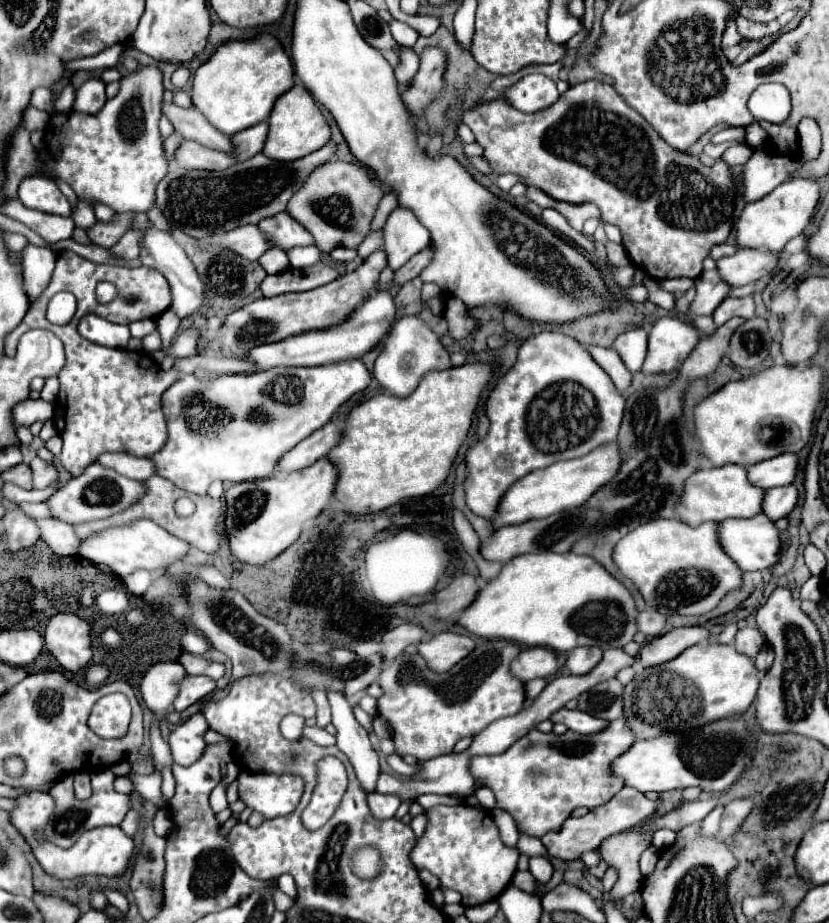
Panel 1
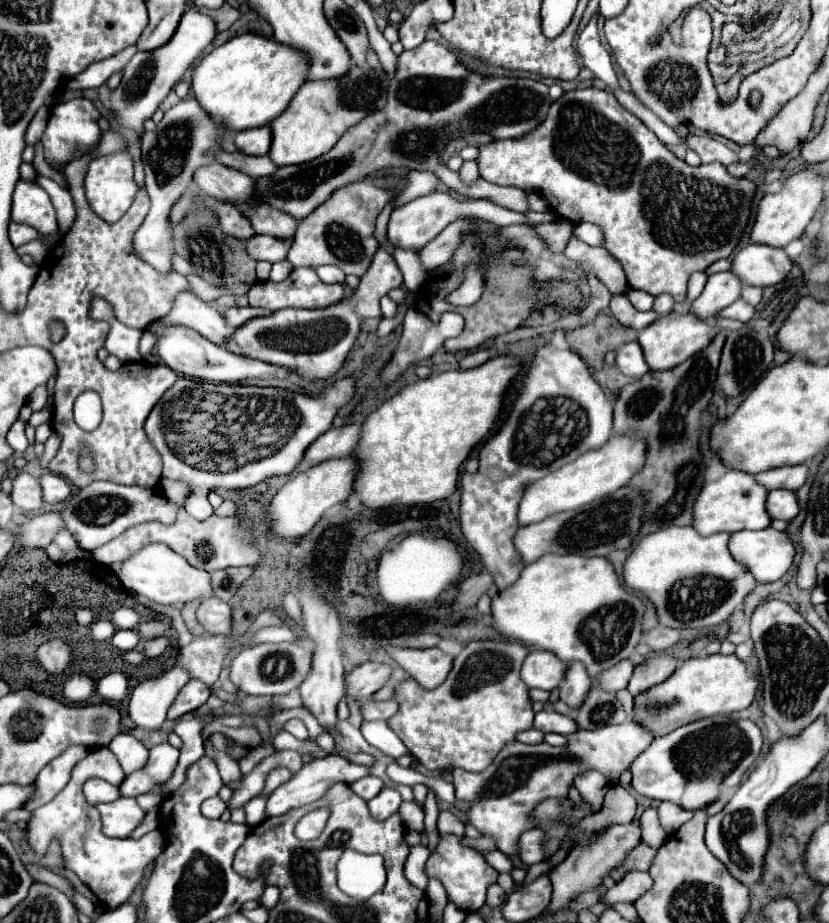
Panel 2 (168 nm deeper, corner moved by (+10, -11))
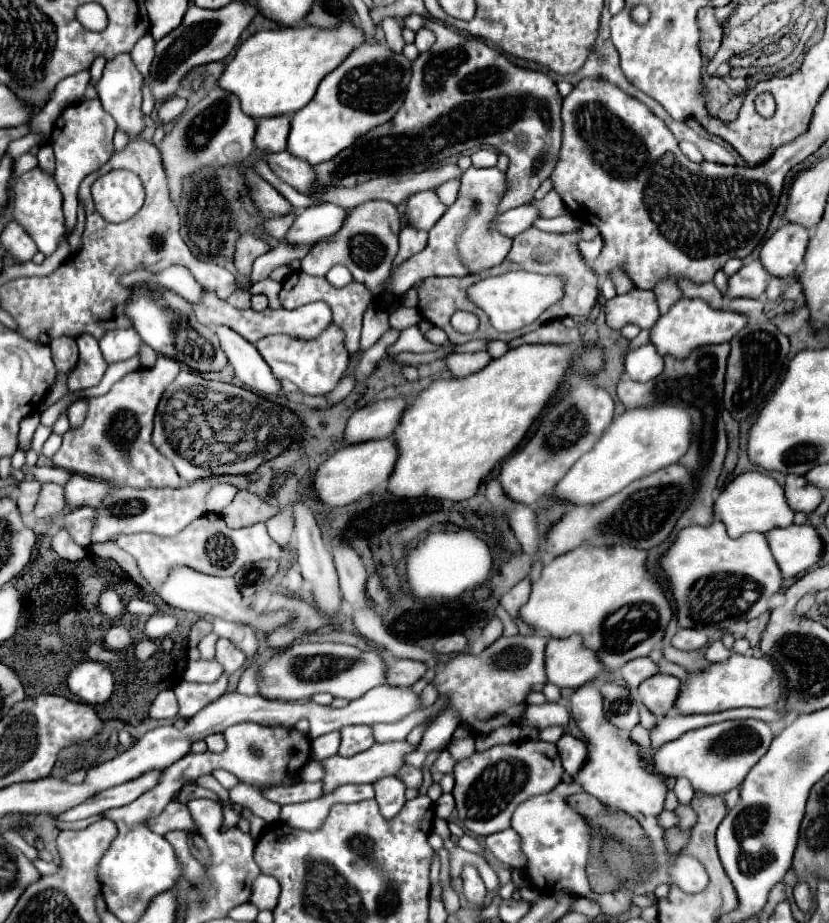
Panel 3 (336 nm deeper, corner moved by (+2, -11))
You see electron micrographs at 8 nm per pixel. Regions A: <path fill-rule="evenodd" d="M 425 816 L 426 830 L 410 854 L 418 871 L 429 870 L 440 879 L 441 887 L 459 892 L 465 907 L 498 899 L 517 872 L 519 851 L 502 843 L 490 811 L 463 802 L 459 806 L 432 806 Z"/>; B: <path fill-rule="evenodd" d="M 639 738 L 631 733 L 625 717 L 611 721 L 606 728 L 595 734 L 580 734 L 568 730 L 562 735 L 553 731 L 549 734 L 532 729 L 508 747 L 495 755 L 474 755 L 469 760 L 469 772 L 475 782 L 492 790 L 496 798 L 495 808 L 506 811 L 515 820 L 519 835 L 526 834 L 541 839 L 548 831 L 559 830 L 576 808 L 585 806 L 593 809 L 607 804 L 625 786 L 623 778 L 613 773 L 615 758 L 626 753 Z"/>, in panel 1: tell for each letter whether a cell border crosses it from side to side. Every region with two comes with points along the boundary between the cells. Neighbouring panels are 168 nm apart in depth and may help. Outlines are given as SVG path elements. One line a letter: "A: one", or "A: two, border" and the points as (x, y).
A: one
B: one

